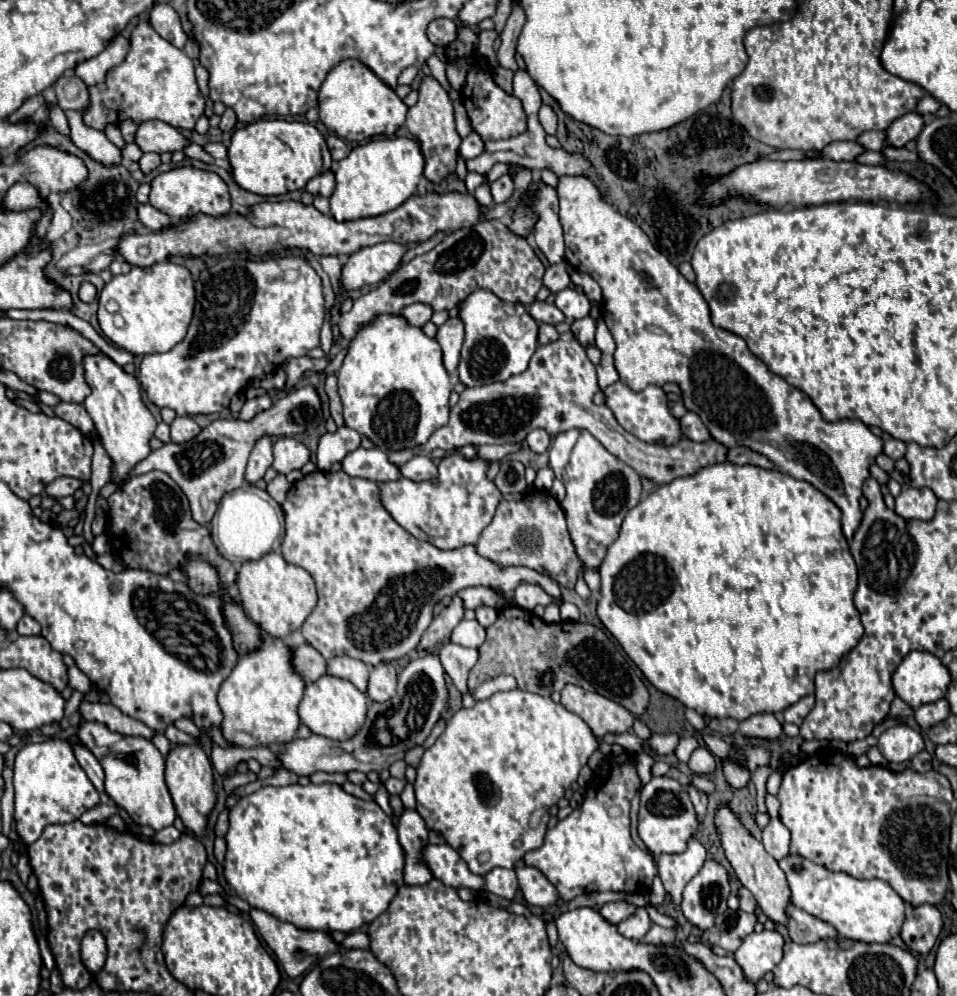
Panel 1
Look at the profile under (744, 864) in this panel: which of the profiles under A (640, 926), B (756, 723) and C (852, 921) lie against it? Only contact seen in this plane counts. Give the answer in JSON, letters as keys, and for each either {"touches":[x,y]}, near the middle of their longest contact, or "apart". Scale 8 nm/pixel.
{"A":"apart","B":"apart","C":{"touches":[785,879]}}

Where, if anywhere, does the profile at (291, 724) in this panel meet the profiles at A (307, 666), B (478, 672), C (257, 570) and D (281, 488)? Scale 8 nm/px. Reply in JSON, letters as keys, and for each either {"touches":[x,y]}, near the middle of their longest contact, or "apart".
{"A":{"touches":[293,668]},"B":"apart","C":{"touches":[276,637]},"D":"apart"}

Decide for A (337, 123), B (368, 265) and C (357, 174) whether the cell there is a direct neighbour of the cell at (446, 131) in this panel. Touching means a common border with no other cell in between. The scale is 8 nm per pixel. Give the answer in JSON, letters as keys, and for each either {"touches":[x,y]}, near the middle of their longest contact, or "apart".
{"A":{"touches":[405,116]},"B":"apart","C":{"touches":[422,154]}}

